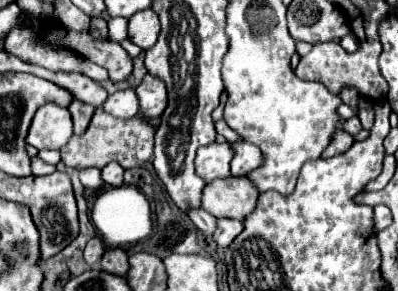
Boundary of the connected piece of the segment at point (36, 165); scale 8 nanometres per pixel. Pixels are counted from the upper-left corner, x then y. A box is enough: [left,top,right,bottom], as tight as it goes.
[31,158,55,176]

